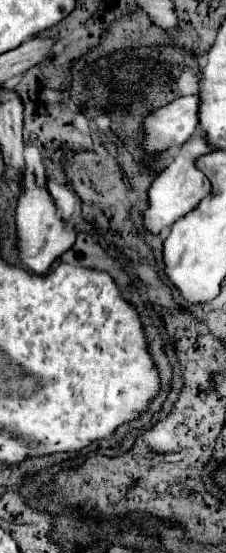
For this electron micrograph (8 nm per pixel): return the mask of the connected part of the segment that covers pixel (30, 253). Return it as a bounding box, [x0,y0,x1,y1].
[16,186,74,274]

